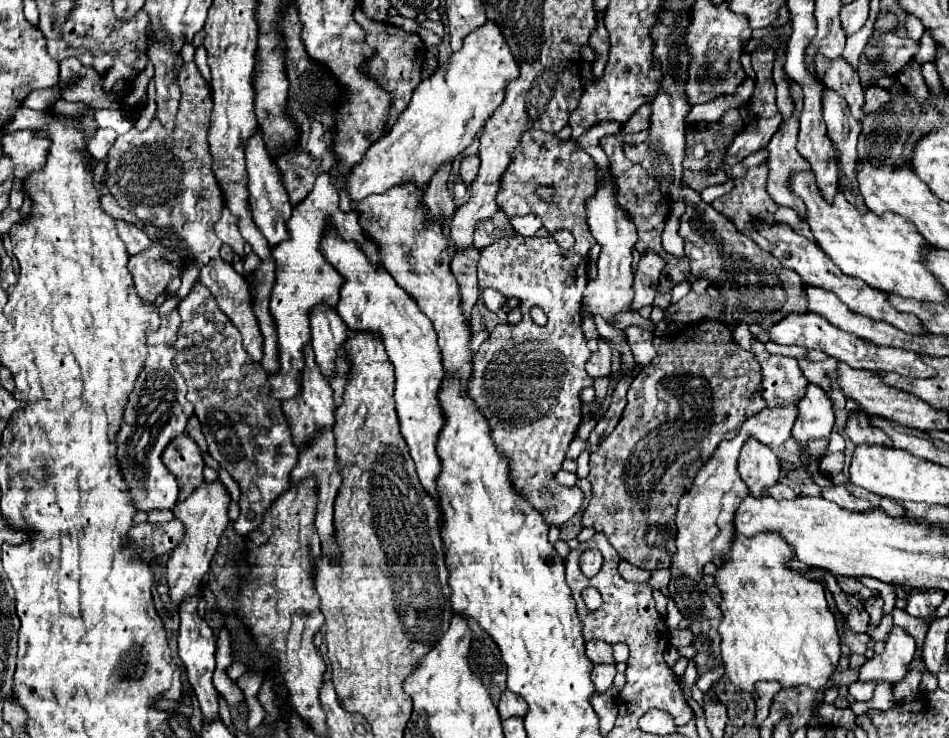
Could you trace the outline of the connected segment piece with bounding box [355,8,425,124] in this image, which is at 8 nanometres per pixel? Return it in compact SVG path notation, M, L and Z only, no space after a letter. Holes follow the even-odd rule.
M361 8L355 10L355 20L367 30L367 42L377 50L377 54L369 60L369 64L365 66L365 70L377 78L377 82L387 88L389 92L395 92L395 102L391 106L389 112L389 124L393 124L399 114L407 108L413 90L417 88L417 84L421 82L419 72L421 72L421 64L423 64L423 56L425 56L425 44L421 42L421 38L413 32L405 32L401 28L395 28L391 24L381 24L381 22L373 22L369 20ZM385 72L385 74L383 74Z

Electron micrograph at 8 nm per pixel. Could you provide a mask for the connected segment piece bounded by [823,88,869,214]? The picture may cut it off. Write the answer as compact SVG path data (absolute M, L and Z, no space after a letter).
M825 88L823 100L825 100L823 102L823 120L825 120L827 134L833 142L833 148L839 158L839 170L843 176L847 176L851 180L851 190L839 182L839 192L843 192L845 198L849 202L853 202L853 206L861 214L867 214L869 208L865 206L865 202L861 202L861 196L857 194L857 178L855 178L857 176L855 144L857 144L857 136L861 132L861 126L857 124L855 118L851 118L847 102L837 92Z

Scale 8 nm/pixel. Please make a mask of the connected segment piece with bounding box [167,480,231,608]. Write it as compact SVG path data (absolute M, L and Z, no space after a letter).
M219 480L211 482L211 484L203 482L185 502L179 502L177 508L173 510L173 514L185 524L185 536L167 560L169 596L177 608L185 602L185 598L199 594L199 584L201 584L205 572L209 570L209 562L217 550L219 538L229 524L229 516L227 516L229 500L231 500L229 492Z

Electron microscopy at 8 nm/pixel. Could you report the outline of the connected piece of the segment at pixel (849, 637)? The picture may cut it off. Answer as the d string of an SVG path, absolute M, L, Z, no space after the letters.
M845 626L845 634L841 634L841 640L851 648L853 654L865 654L869 636L867 636L867 634L855 634L855 632L851 632L851 630Z

